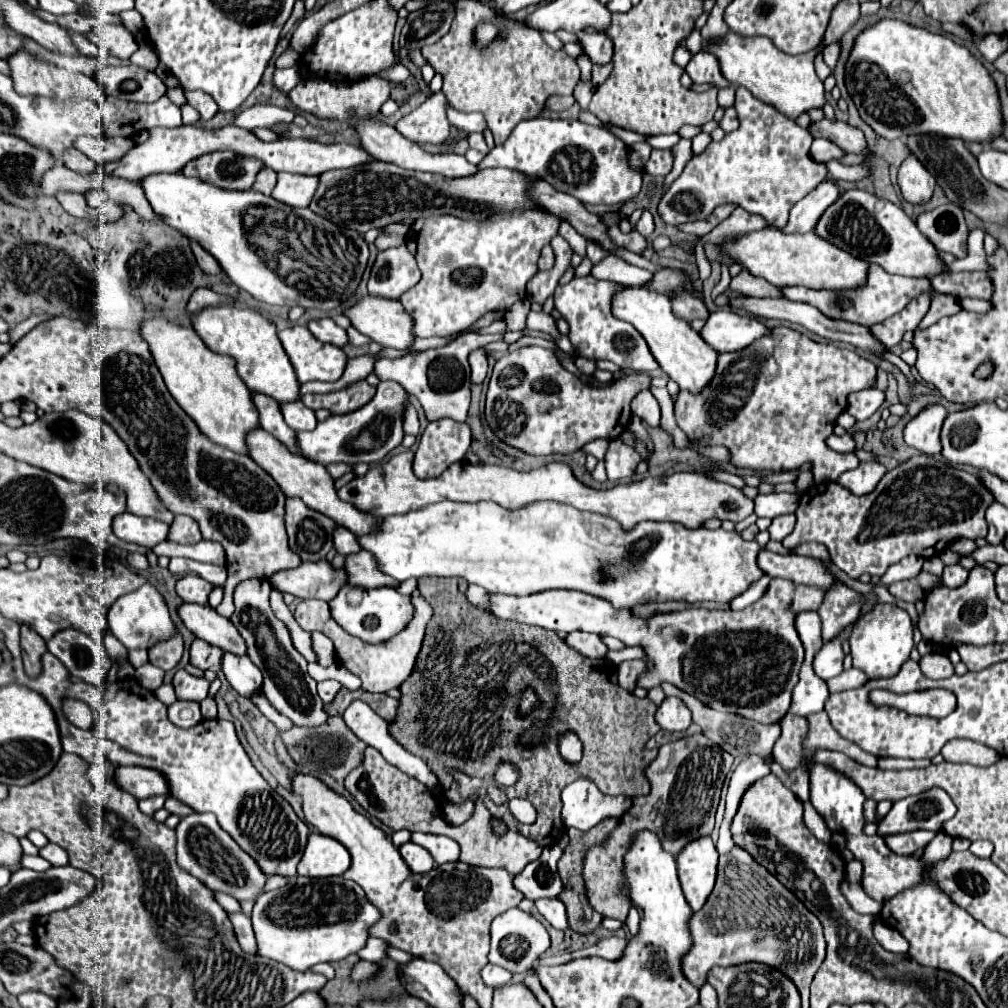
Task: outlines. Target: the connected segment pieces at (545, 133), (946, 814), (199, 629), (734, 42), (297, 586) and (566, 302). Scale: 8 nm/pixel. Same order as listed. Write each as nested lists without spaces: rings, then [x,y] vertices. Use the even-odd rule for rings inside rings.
[[[572,119],[520,121],[504,145],[496,145],[480,169],[508,167],[548,181],[558,191],[574,195],[584,205],[620,205],[632,201],[642,187],[642,171],[628,167],[628,147],[610,131]],[[580,149],[584,155],[576,153]]]
[[[932,787],[920,795],[896,801],[890,813],[880,821],[878,835],[884,837],[916,829],[938,833],[944,821],[952,819],[952,815],[956,815],[956,805],[952,803],[950,795],[940,787]]]
[[[182,603],[178,615],[182,623],[198,639],[208,641],[210,645],[216,645],[222,651],[230,651],[234,655],[246,655],[246,645],[238,629],[226,617],[218,615],[212,607]]]
[[[728,31],[726,35],[704,43],[702,51],[716,55],[720,63],[720,71],[730,83],[746,87],[754,97],[776,107],[780,113],[788,115],[790,119],[796,119],[800,113],[808,109],[822,107],[826,101],[824,85],[814,71],[814,57],[822,51],[822,47],[816,47],[802,55],[788,55],[778,47],[774,47],[770,39],[742,37],[736,35],[734,31]]]
[[[326,559],[318,563],[300,563],[294,569],[276,571],[266,579],[278,593],[290,593],[298,599],[322,599],[330,601],[340,587],[346,585],[344,569],[332,569]]]
[[[592,275],[588,277],[576,277],[568,285],[558,285],[554,293],[554,305],[562,313],[562,317],[570,325],[570,335],[568,339],[576,347],[580,357],[586,359],[608,359],[616,363],[624,371],[654,371],[658,369],[656,359],[652,359],[652,353],[648,351],[648,345],[640,337],[640,333],[616,319],[610,311],[612,295],[620,289],[622,285],[616,285],[612,281],[600,281],[594,279]]]

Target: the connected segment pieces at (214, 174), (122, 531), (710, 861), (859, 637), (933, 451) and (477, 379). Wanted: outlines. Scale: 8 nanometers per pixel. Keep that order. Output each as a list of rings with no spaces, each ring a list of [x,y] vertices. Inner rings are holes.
[[[226,151],[190,161],[182,173],[186,177],[200,177],[222,189],[248,191],[252,189],[260,169],[264,169],[264,163],[260,163],[260,159],[240,157],[232,151]]]
[[[122,513],[114,519],[112,529],[118,539],[152,549],[166,539],[170,525],[160,519],[148,519],[148,517],[138,517],[132,513]]]
[[[708,835],[694,839],[680,855],[676,855],[676,863],[684,897],[692,911],[698,911],[706,903],[716,881],[718,851],[712,839]]]
[[[878,603],[872,613],[862,615],[850,635],[850,649],[852,649],[852,663],[856,669],[864,671],[868,679],[880,679],[880,677],[894,677],[902,663],[908,661],[910,651],[914,647],[912,641],[912,619],[910,615],[896,607],[896,605],[886,605]]]
[[[930,405],[924,409],[906,425],[906,443],[924,455],[940,455],[940,427],[944,423],[944,415],[946,409],[942,405]]]
[[[484,347],[474,349],[470,355],[470,367],[472,367],[472,383],[482,383],[488,371],[488,359]]]

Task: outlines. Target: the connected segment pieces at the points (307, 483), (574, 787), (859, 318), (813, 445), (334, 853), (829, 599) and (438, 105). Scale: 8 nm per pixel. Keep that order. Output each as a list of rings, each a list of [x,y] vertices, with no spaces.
[[[254,429],[246,435],[246,447],[248,447],[248,457],[254,459],[284,491],[286,497],[300,497],[312,511],[320,511],[322,515],[328,515],[334,523],[350,529],[356,535],[366,535],[366,531],[372,531],[372,527],[376,527],[378,519],[372,515],[364,515],[364,511],[358,511],[356,507],[352,507],[350,503],[344,503],[338,499],[336,489],[334,489],[334,481],[328,475],[326,467],[318,465],[318,463],[308,463],[306,459],[302,459],[300,455],[294,455],[292,451],[284,449],[284,445],[268,435],[264,429]]]
[[[578,777],[562,789],[562,819],[566,827],[588,831],[609,814],[621,818],[632,806],[632,799],[604,795],[588,777]]]
[[[870,265],[868,269],[868,283],[860,287],[860,291],[816,291],[816,289],[806,289],[806,287],[782,287],[782,297],[790,301],[802,301],[814,305],[818,311],[828,315],[830,319],[842,319],[858,325],[876,325],[892,315],[896,315],[900,309],[906,307],[910,299],[916,295],[928,291],[930,283],[928,279],[912,279],[912,277],[900,277],[900,275],[890,275],[882,267]]]
[[[776,327],[772,333],[754,345],[736,351],[720,353],[716,375],[700,395],[680,391],[676,401],[676,423],[694,445],[724,445],[730,451],[730,463],[738,469],[752,471],[794,471],[802,463],[814,463],[816,483],[832,483],[844,471],[858,467],[856,453],[836,453],[826,447],[826,437],[832,433],[834,421],[846,409],[848,393],[870,389],[876,381],[876,367],[856,351],[840,349],[826,343],[816,343],[804,333],[788,327]]]
[[[316,831],[310,833],[304,857],[298,865],[298,875],[306,877],[334,877],[342,875],[350,867],[348,849]]]
[[[836,577],[824,597],[822,607],[818,609],[818,615],[822,619],[822,639],[830,641],[846,625],[854,623],[860,615],[864,601],[864,595],[856,593],[852,587],[848,587],[842,579]]]
[[[440,91],[428,97],[418,109],[398,121],[398,131],[414,143],[444,143],[450,137],[450,121],[446,115],[448,99]]]

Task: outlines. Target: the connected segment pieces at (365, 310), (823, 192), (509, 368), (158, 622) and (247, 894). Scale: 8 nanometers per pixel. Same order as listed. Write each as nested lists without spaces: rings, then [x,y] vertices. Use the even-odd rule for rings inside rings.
[[[366,295],[342,313],[350,319],[352,327],[382,347],[406,349],[414,341],[412,319],[400,301]]]
[[[822,181],[816,189],[812,189],[804,199],[800,199],[790,209],[788,225],[782,229],[786,233],[808,233],[814,231],[820,215],[838,199],[838,187],[834,181]]]
[[[522,347],[494,365],[486,395],[486,421],[500,441],[528,455],[572,455],[594,439],[620,437],[632,415],[630,401],[648,387],[650,375],[646,373],[626,373],[606,387],[594,387],[566,371],[554,351]]]
[[[142,585],[138,591],[128,593],[124,597],[120,597],[110,613],[108,613],[108,621],[110,621],[110,631],[112,635],[130,651],[130,649],[150,649],[160,641],[168,641],[172,639],[172,635],[176,635],[176,627],[170,619],[166,601],[162,599],[162,595],[152,587],[152,585]]]
[[[192,813],[180,819],[176,835],[178,835],[178,847],[176,847],[178,865],[184,871],[200,879],[208,889],[224,891],[236,897],[238,901],[258,899],[268,875],[264,875],[260,867],[256,867],[256,861],[248,853],[244,853],[222,827],[218,827],[218,821],[212,813]]]

